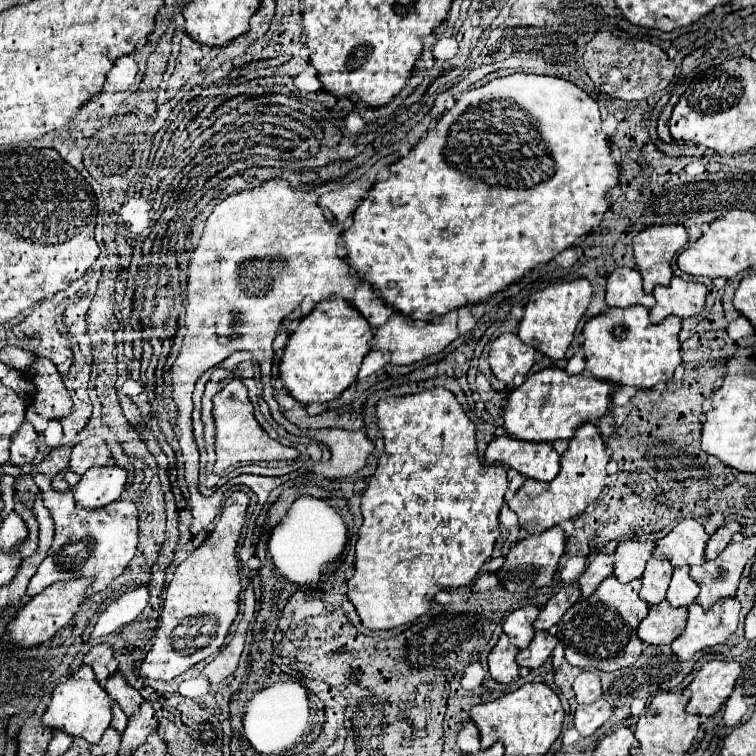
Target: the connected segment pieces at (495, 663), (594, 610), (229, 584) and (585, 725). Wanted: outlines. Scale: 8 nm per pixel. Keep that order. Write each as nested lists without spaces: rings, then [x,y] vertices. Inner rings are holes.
[[[501,634],[497,646],[489,654],[489,672],[491,672],[493,680],[509,684],[511,680],[515,680],[519,676],[519,666],[515,662],[517,652],[519,652],[519,648],[509,642],[509,636]]]
[[[609,576],[597,586],[591,600],[579,600],[579,604],[573,604],[563,614],[561,622],[557,624],[557,638],[565,648],[565,658],[569,664],[579,666],[579,668],[589,668],[589,670],[617,672],[621,668],[631,666],[641,656],[643,642],[637,636],[637,626],[647,616],[649,606],[647,606],[647,602],[643,602],[639,598],[639,588],[641,588],[641,580],[633,580],[633,582],[623,584],[615,576]]]
[[[233,492],[225,504],[223,514],[209,534],[209,538],[177,566],[175,578],[165,592],[165,604],[155,636],[155,644],[141,664],[141,676],[153,680],[171,680],[187,668],[213,656],[225,642],[229,626],[239,614],[239,558],[237,544],[245,522],[249,496]]]
[[[599,698],[593,704],[577,706],[573,722],[581,736],[591,736],[597,728],[601,728],[609,720],[609,716],[611,716],[611,706],[607,704],[607,700]]]

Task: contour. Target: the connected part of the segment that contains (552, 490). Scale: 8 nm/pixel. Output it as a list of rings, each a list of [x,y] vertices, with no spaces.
[[[583,422],[573,438],[569,440],[569,448],[561,456],[561,472],[551,482],[537,482],[527,478],[517,494],[507,502],[509,508],[519,516],[519,526],[529,534],[541,534],[563,520],[575,518],[585,512],[585,508],[595,502],[605,488],[607,478],[607,462],[609,456],[605,452],[605,444],[593,422]]]

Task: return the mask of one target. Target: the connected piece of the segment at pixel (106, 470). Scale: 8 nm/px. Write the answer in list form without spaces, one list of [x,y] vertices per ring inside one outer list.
[[[121,466],[89,468],[81,482],[73,486],[77,508],[101,508],[117,500],[127,484],[127,470]]]

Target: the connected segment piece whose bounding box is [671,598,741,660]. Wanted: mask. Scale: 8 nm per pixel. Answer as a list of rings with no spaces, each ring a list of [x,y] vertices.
[[[735,598],[719,600],[709,612],[699,604],[691,604],[685,632],[671,642],[671,650],[681,660],[689,660],[701,650],[723,644],[737,630],[739,612],[741,604]]]

